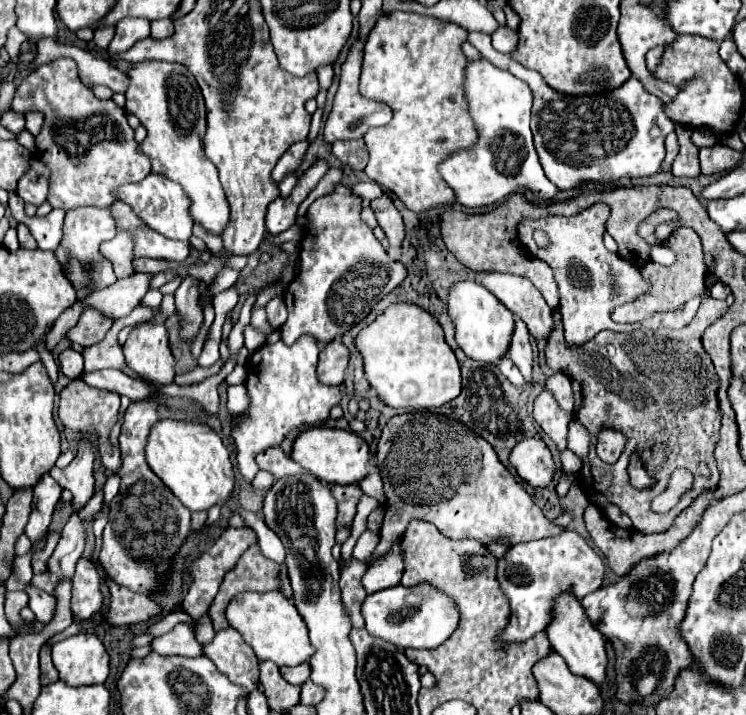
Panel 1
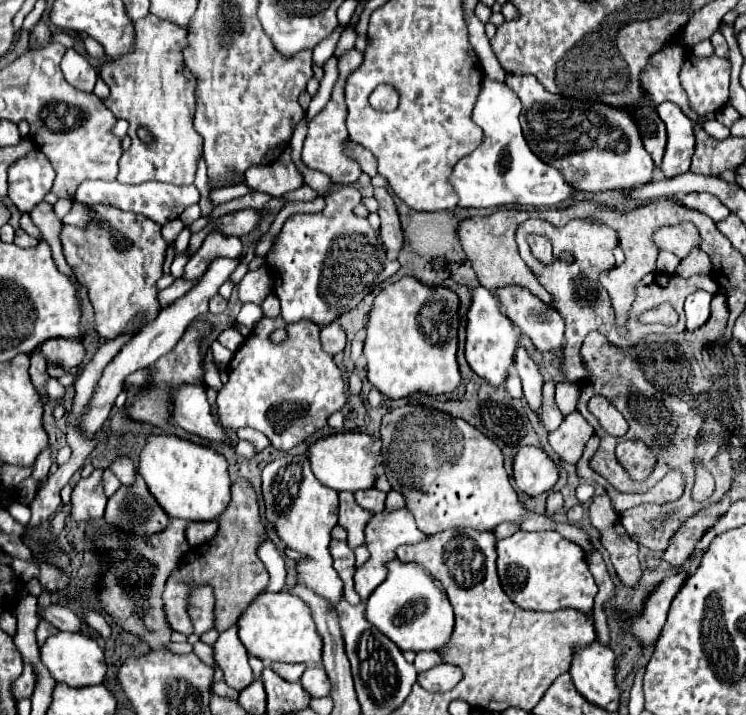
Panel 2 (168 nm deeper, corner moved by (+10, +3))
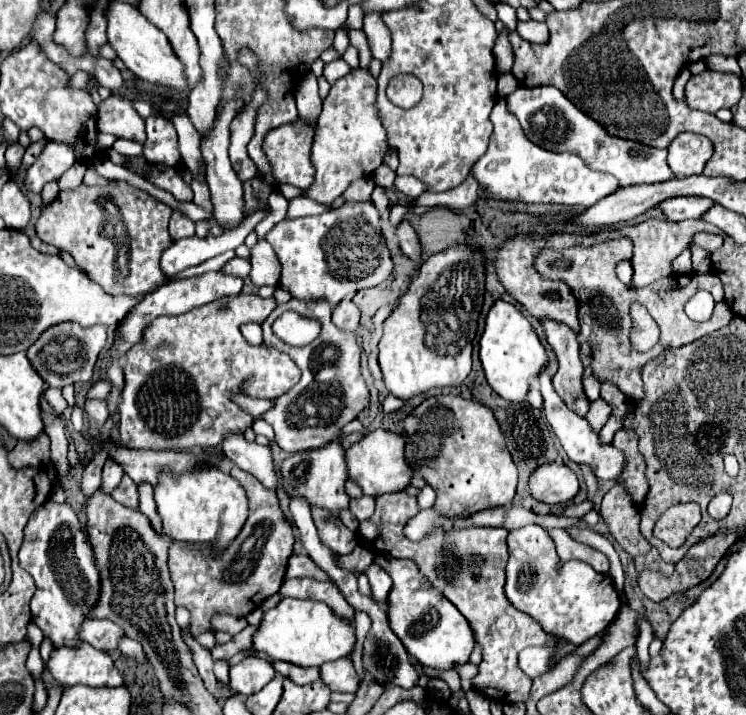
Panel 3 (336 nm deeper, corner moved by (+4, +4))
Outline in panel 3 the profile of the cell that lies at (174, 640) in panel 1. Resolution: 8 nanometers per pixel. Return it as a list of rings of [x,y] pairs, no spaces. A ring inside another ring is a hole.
[[[217,660],[215,662],[215,676],[219,678],[219,682],[223,686],[229,684],[229,664],[227,664],[227,660]]]

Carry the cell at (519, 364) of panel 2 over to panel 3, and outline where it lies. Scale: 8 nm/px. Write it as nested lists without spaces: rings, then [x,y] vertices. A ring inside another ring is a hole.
[[[545,372],[539,376],[539,382],[541,382],[543,400],[545,400],[545,404],[543,404],[545,416],[547,416],[549,424],[553,426],[555,434],[559,436],[561,446],[563,446],[563,450],[567,452],[567,456],[569,456],[573,462],[577,462],[577,464],[587,464],[599,480],[619,482],[619,478],[621,478],[621,474],[623,474],[623,468],[625,468],[625,456],[623,456],[623,452],[617,450],[613,444],[603,444],[601,438],[599,438],[599,432],[595,432],[585,418],[577,416],[575,412],[571,412],[571,410],[563,404],[563,400],[561,400],[561,398],[555,394],[555,390],[553,390],[551,378],[549,378]]]

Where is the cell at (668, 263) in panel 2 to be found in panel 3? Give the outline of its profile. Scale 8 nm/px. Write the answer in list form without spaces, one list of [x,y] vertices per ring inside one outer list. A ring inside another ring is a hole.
[[[683,250],[675,260],[673,260],[673,266],[679,274],[689,274],[693,268],[691,268],[691,252],[689,250]]]

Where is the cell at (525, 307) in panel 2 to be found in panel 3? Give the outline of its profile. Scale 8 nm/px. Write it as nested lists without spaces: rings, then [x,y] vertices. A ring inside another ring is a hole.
[[[541,320],[541,324],[559,360],[559,370],[553,378],[553,388],[573,412],[585,416],[591,402],[583,392],[583,362],[579,358],[577,334],[571,328],[561,326],[553,320]]]

